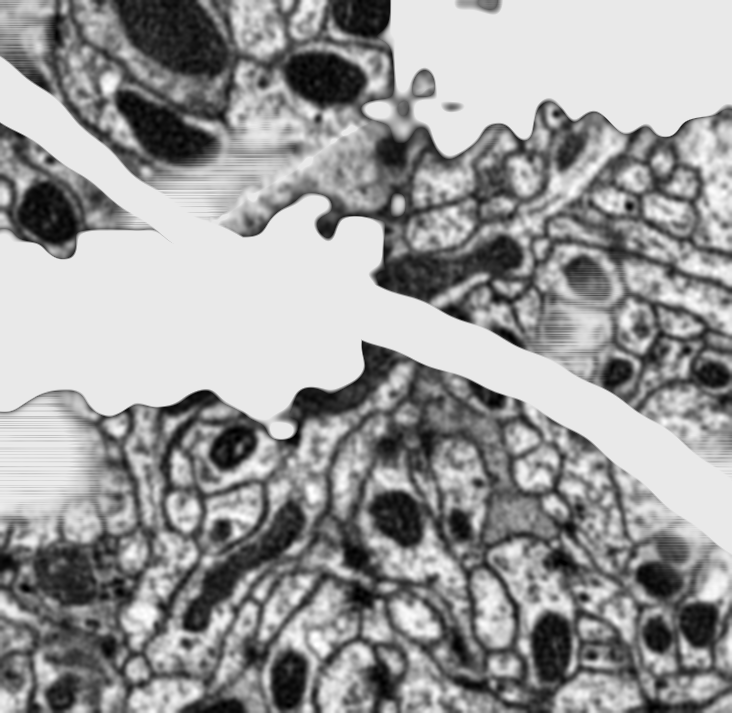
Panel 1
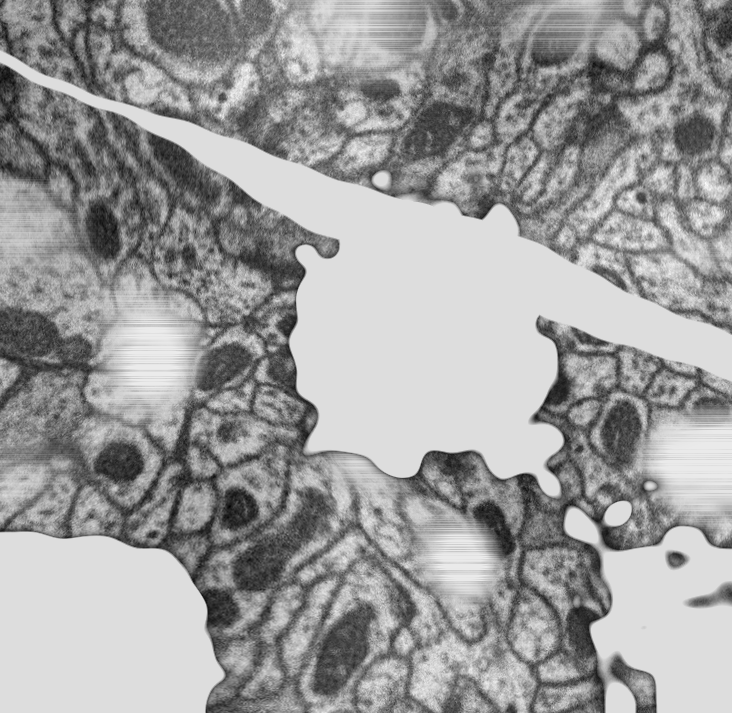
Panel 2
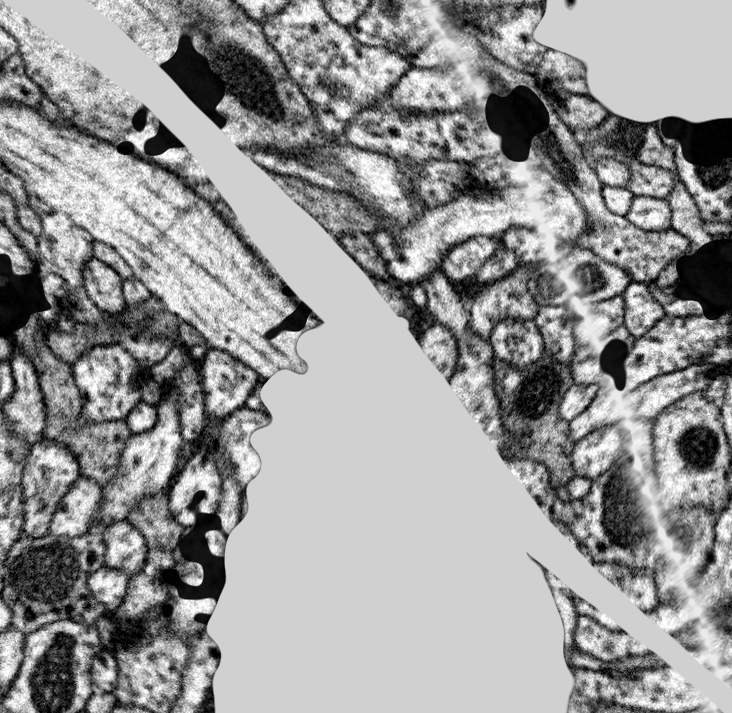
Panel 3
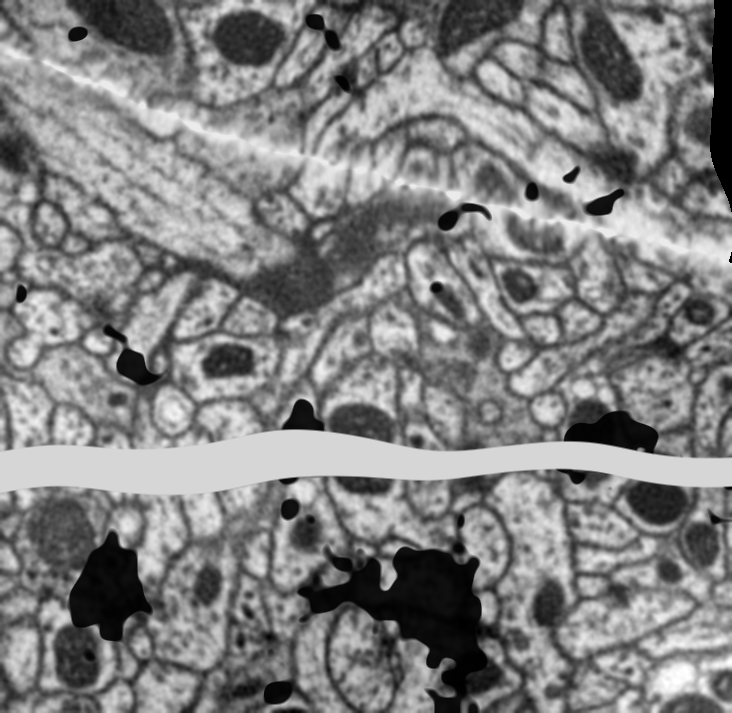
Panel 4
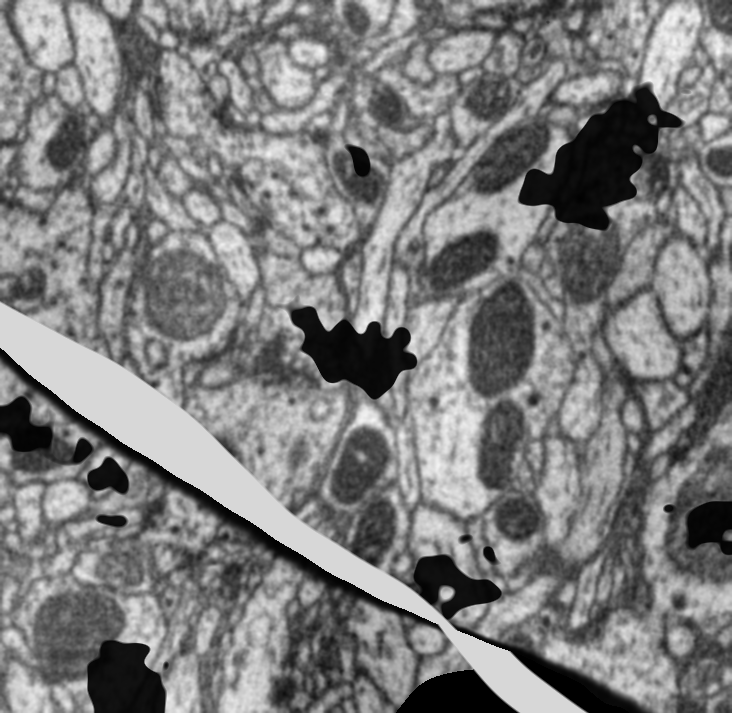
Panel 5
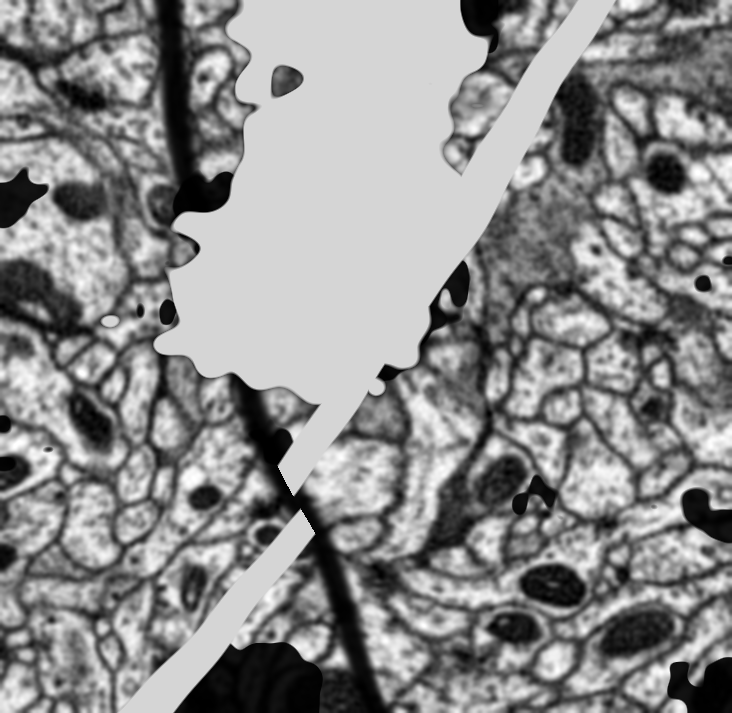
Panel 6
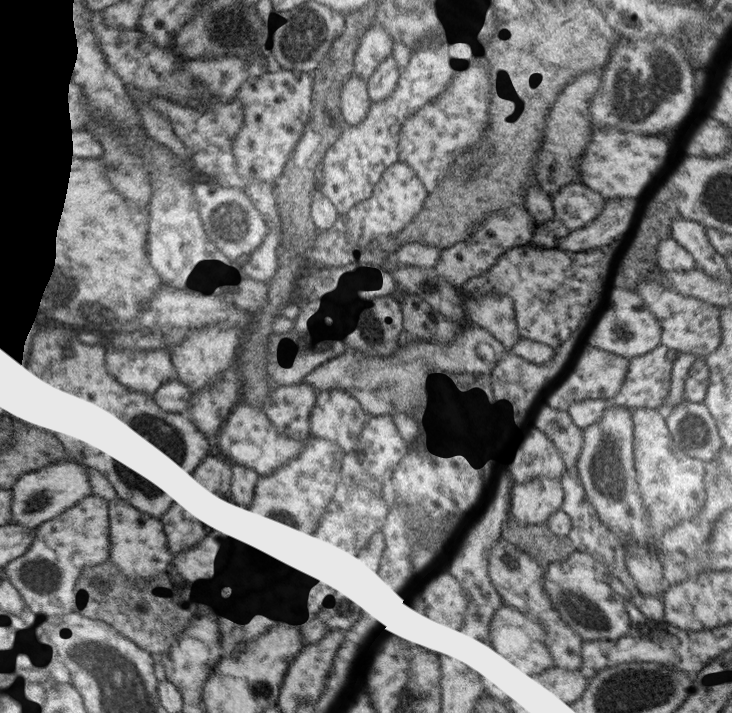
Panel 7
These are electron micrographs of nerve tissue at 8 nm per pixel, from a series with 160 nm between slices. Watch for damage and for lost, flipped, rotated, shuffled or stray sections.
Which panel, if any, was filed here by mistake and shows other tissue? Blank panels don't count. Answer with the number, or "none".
5

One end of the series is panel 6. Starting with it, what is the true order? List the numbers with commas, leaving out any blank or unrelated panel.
6, 7, 2, 1, 4, 3

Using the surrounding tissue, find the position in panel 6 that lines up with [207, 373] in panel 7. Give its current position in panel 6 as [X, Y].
[152, 359]

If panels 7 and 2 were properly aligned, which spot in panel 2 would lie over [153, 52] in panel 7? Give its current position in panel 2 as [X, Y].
[103, 42]

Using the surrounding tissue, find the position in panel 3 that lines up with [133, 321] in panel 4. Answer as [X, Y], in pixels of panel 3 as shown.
[169, 395]

